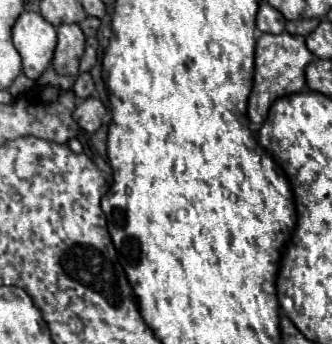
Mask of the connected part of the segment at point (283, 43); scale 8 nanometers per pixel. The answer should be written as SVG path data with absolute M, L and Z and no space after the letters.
M262 33L256 41L256 71L254 71L254 87L248 101L248 117L254 123L264 123L268 109L274 99L300 93L306 87L304 69L312 61L312 53L306 49L306 39L302 35L290 33Z

